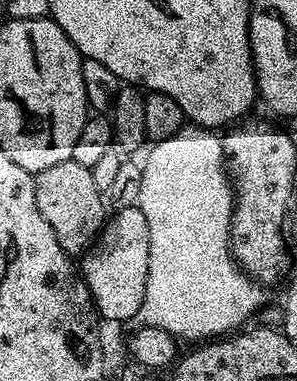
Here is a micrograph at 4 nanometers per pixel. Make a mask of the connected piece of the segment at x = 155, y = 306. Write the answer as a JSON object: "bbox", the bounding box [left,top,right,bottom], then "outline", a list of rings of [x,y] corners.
{"bbox":[136,124,267,342],"outline":[[[186,124],[181,127],[175,136],[167,136],[167,140],[159,140],[148,147],[149,155],[143,158],[141,171],[143,172],[143,184],[139,187],[139,200],[136,209],[143,212],[143,217],[147,219],[147,232],[149,233],[149,254],[147,260],[147,284],[145,285],[145,295],[143,304],[140,305],[138,321],[144,326],[163,328],[164,331],[180,341],[195,340],[203,342],[214,338],[219,338],[237,329],[240,329],[255,312],[259,311],[267,300],[266,287],[254,281],[248,274],[234,261],[232,250],[229,249],[229,225],[233,219],[233,183],[227,169],[227,159],[223,152],[221,138],[214,131],[206,130],[203,126]]]}

